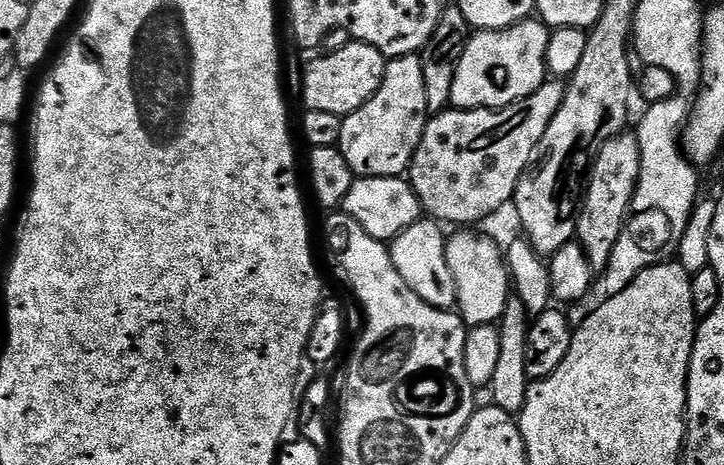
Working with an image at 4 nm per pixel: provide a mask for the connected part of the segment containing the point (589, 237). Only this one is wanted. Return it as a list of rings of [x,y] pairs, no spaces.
[[[621,134],[601,144],[591,165],[578,209],[575,239],[582,246],[593,273],[603,273],[624,229],[640,177],[640,147],[635,135]]]

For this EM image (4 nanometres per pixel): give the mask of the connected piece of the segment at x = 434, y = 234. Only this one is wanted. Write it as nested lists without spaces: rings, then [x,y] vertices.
[[[421,218],[396,235],[390,244],[390,255],[406,286],[410,286],[410,290],[414,290],[422,302],[435,308],[452,310],[456,308],[456,287],[454,274],[450,274],[450,266],[446,266],[446,232],[443,230],[437,221]]]

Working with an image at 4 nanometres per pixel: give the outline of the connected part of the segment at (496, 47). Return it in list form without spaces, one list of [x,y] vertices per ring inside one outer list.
[[[529,18],[502,30],[469,35],[456,64],[451,107],[504,108],[534,94],[549,75],[546,58],[549,35],[548,25],[539,18]]]

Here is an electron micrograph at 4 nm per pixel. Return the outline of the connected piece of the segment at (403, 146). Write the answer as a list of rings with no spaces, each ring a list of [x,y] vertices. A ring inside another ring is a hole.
[[[419,55],[393,56],[388,60],[386,74],[382,78],[382,86],[358,110],[354,110],[342,119],[342,134],[339,150],[342,158],[357,176],[398,176],[403,177],[412,167],[412,159],[418,150],[418,142],[422,142],[424,127],[428,125],[430,113],[426,102],[426,78],[422,74],[422,62]]]

